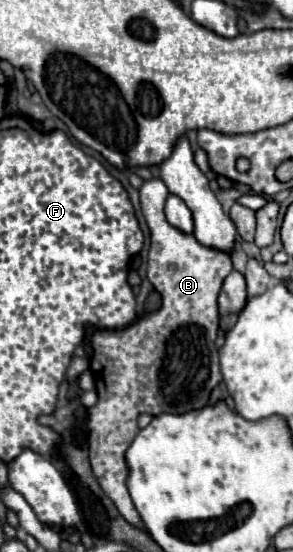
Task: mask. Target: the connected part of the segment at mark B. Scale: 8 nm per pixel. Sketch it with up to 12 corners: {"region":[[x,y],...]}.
{"region":[[140,189],[162,307],[92,333],[92,471],[144,525],[124,453],[140,413],[184,413],[222,381],[216,299],[228,253]]}

